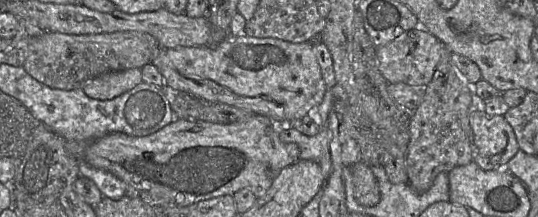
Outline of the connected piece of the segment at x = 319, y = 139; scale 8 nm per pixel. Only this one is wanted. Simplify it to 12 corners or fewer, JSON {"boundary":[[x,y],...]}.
{"boundary":[[296,128],[279,133],[284,143],[294,143],[300,160],[319,164],[324,176],[332,169],[332,132],[322,128],[306,136]]}

